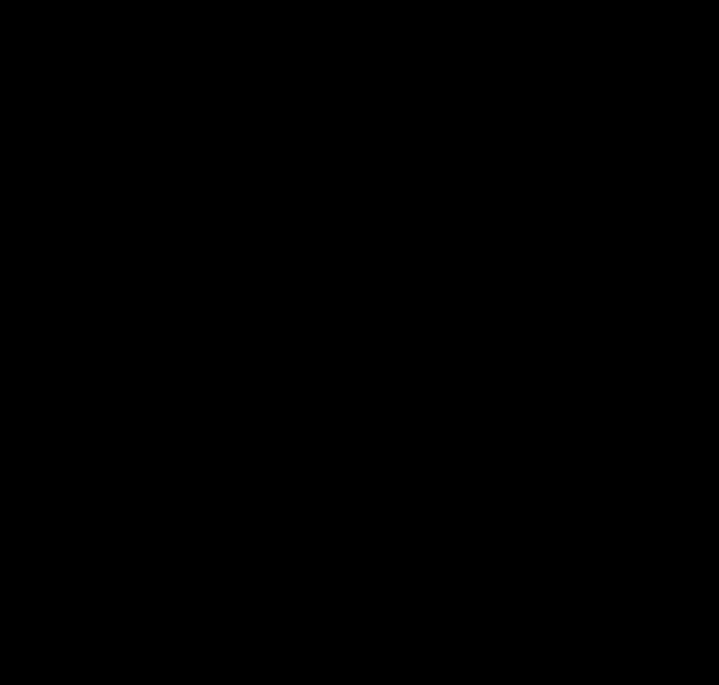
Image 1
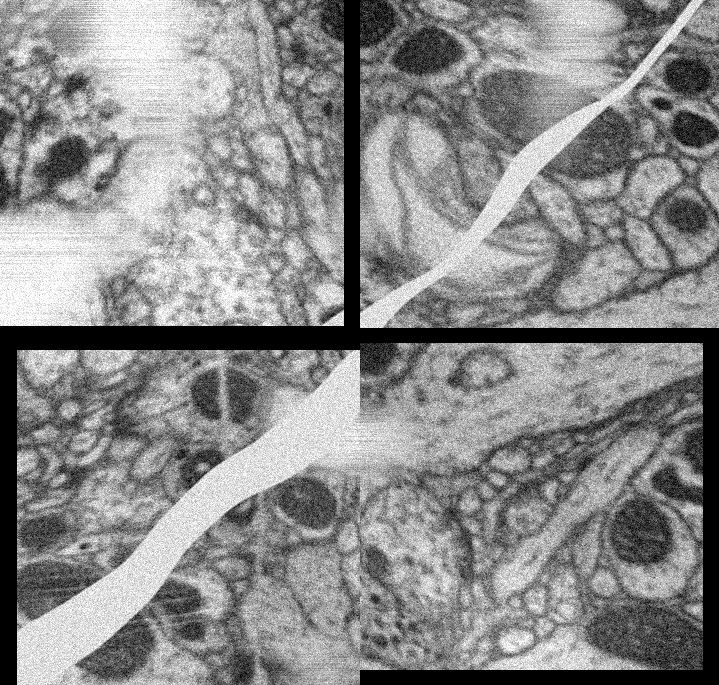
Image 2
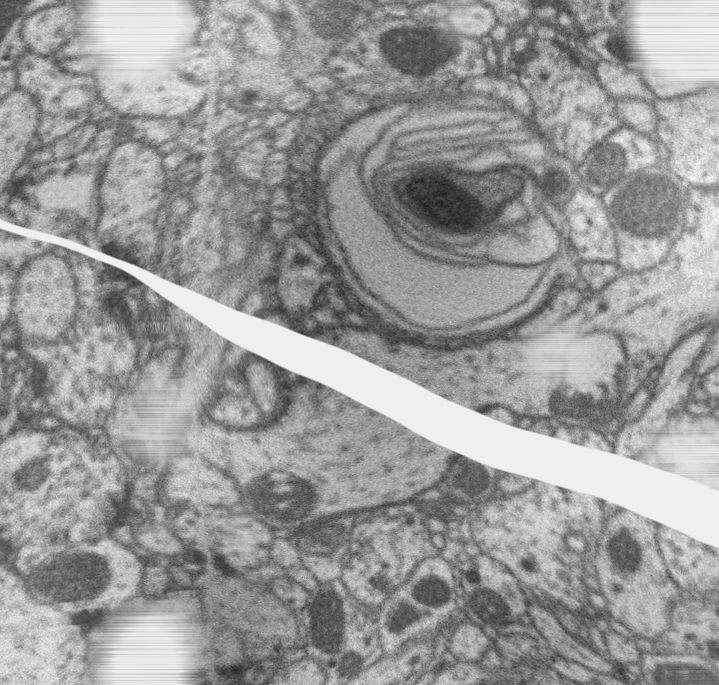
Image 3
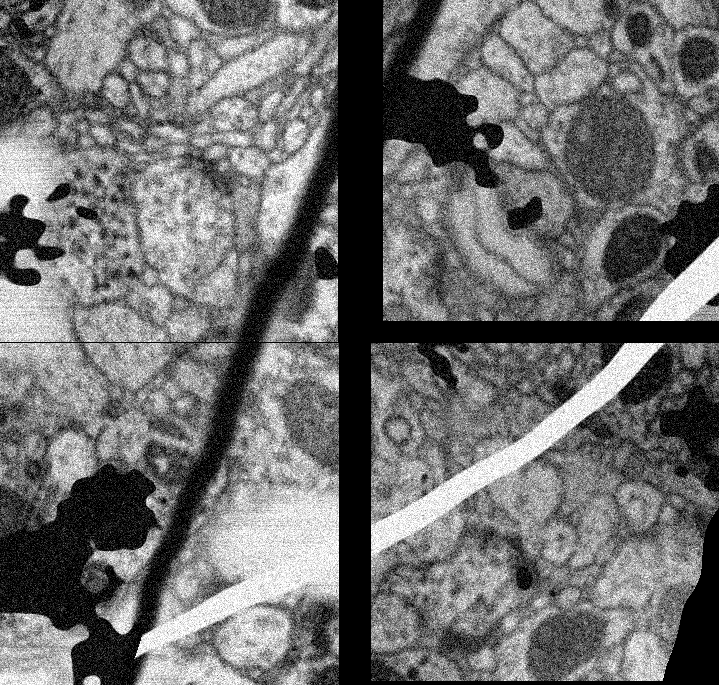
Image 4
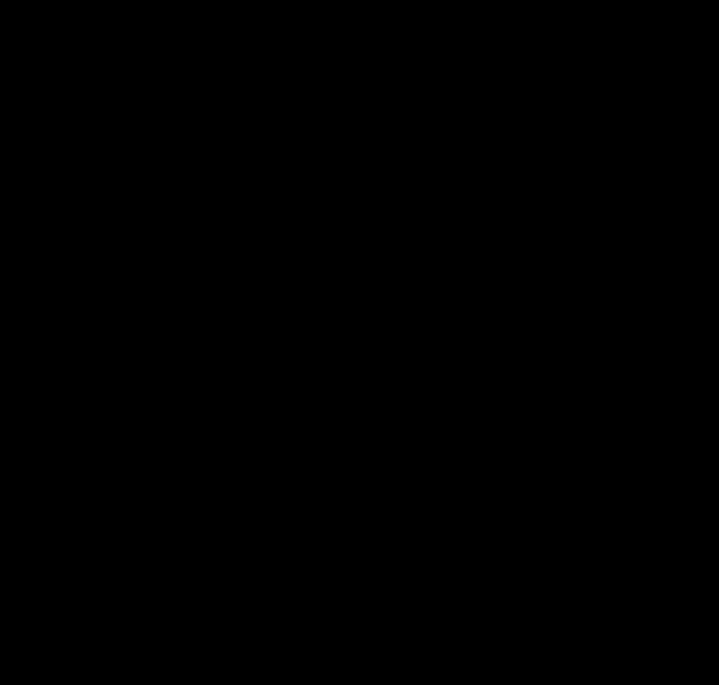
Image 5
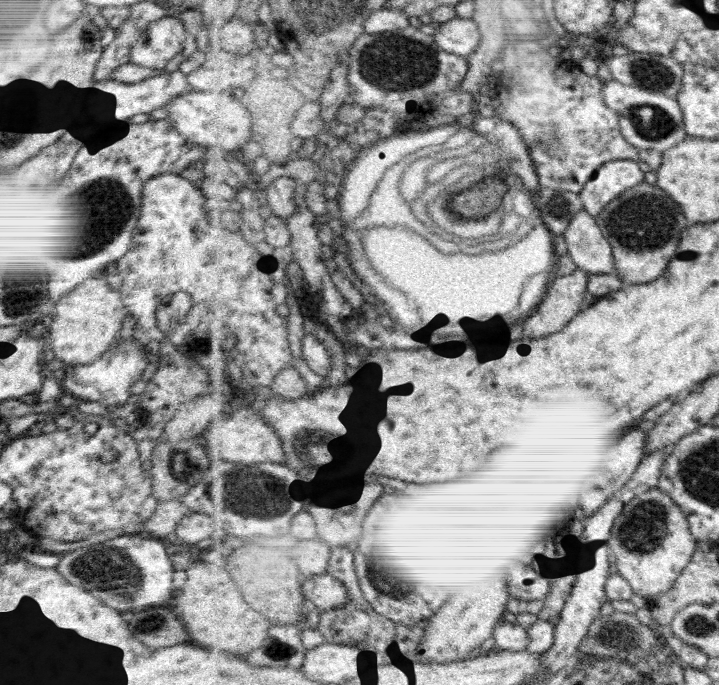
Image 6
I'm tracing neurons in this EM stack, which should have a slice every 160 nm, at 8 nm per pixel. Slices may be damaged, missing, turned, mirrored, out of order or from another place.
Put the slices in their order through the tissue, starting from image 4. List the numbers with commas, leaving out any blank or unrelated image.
4, 2, 6, 3

